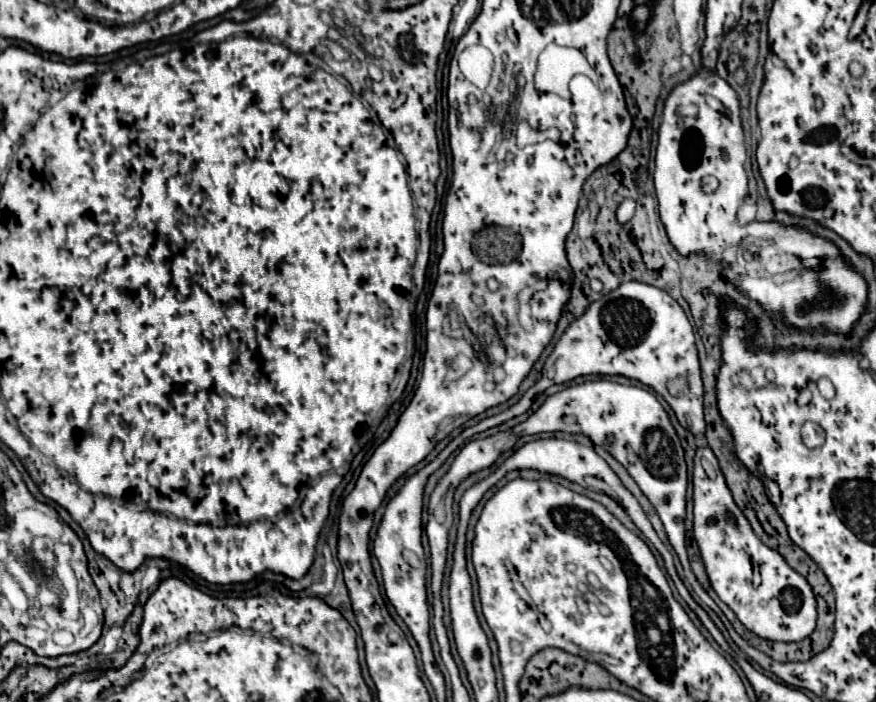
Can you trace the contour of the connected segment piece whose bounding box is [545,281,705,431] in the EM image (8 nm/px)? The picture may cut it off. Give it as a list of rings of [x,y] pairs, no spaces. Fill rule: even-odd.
[[[621,283],[615,291],[603,295],[603,299],[591,303],[583,315],[575,317],[569,323],[553,353],[549,355],[545,369],[551,369],[551,375],[547,377],[551,383],[565,383],[581,375],[623,375],[629,379],[637,379],[669,403],[681,425],[689,425],[689,431],[705,431],[701,367],[691,323],[677,301],[673,301],[665,291],[647,283]]]

